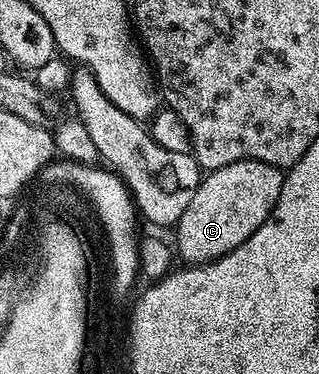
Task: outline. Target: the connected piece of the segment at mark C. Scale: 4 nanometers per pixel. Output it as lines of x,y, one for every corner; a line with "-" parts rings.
237,161
228,163
228,167
209,170
203,176
206,178
195,189
193,186
184,207
184,215
180,215
178,220
176,226
176,232
178,232
177,256
181,260
183,257
183,262
186,263
207,265
209,261
220,259
224,255
228,255
228,251
240,247
240,243
244,243
244,239
248,239
248,235
257,231
260,223
264,223
264,219
268,219
272,207
276,207
276,199
280,199
283,176
283,170
279,166
269,165
263,161

